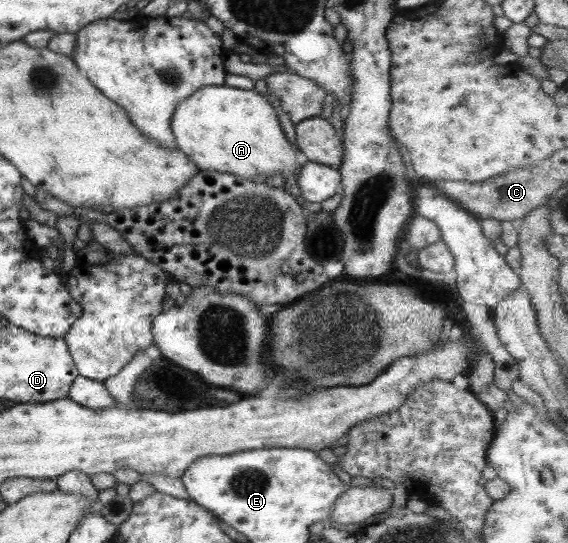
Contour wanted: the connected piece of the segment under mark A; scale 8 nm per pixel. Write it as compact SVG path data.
M224 85L202 86L175 105L170 131L176 148L199 171L211 169L248 179L255 174L267 177L279 173L284 179L298 177L301 165L295 160L295 149L279 127L275 110L267 99L253 90Z

